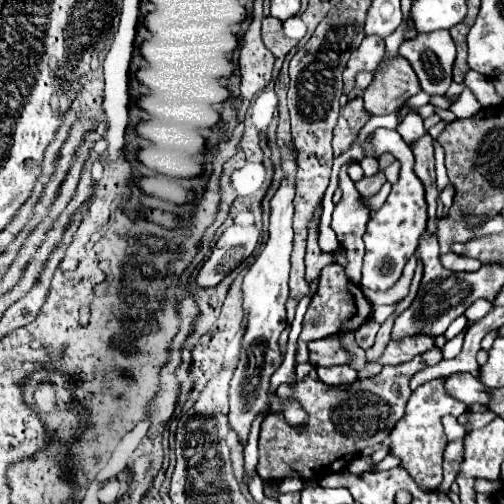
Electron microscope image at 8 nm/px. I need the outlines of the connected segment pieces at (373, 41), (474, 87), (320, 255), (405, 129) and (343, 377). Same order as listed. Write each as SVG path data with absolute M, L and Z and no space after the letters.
M367 36L357 50L351 52L351 58L343 70L343 82L345 92L351 92L355 88L355 76L359 72L373 72L377 64L381 62L385 52L385 42L381 36Z
M469 70L465 74L465 86L475 94L475 98L481 102L481 106L497 106L503 102L503 98L497 96L491 80L487 76L481 76L475 70Z
M315 212L315 220L309 224L309 240L307 240L307 256L305 256L305 266L307 266L307 282L311 282L313 278L319 276L319 272L329 266L331 262L335 262L335 254L333 252L323 252L317 244L317 226L319 226L319 216L321 212Z
M411 110L403 120L401 124L397 126L397 132L405 138L407 144L411 144L413 140L417 140L417 136L423 136L425 134L425 128L423 128L423 118Z
M329 366L329 368L317 368L317 376L321 382L329 386L341 386L341 384L353 384L357 380L357 372L349 366Z

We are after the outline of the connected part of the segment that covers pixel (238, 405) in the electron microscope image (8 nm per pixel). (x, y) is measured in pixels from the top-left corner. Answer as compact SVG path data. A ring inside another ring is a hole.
M285 174L275 196L271 198L271 212L269 212L269 238L265 242L263 252L251 264L249 272L243 278L243 300L247 308L247 332L241 342L241 360L231 380L229 390L229 424L237 432L239 440L245 444L249 426L253 418L271 404L271 412L283 412L289 424L303 424L307 420L299 402L281 402L275 394L269 394L269 378L279 368L283 356L279 352L277 340L283 328L287 326L287 312L285 302L289 298L289 256L293 248L293 198L295 198L295 182L289 180Z

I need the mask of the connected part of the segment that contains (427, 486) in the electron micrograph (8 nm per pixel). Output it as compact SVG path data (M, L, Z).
M431 380L429 384L423 384L407 400L405 416L391 430L387 438L387 446L389 446L389 454L401 460L399 466L409 472L409 476L419 484L421 490L427 490L427 492L437 490L443 480L441 462L443 462L443 450L447 446L447 436L443 432L441 418L445 414L451 414L457 418L465 410L467 406L463 402L449 398L449 394L441 388L441 380Z

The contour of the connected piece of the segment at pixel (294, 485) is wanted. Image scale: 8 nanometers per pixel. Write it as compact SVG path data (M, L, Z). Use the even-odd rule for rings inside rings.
M285 478L279 484L279 492L301 491L304 487L303 480L300 478Z

